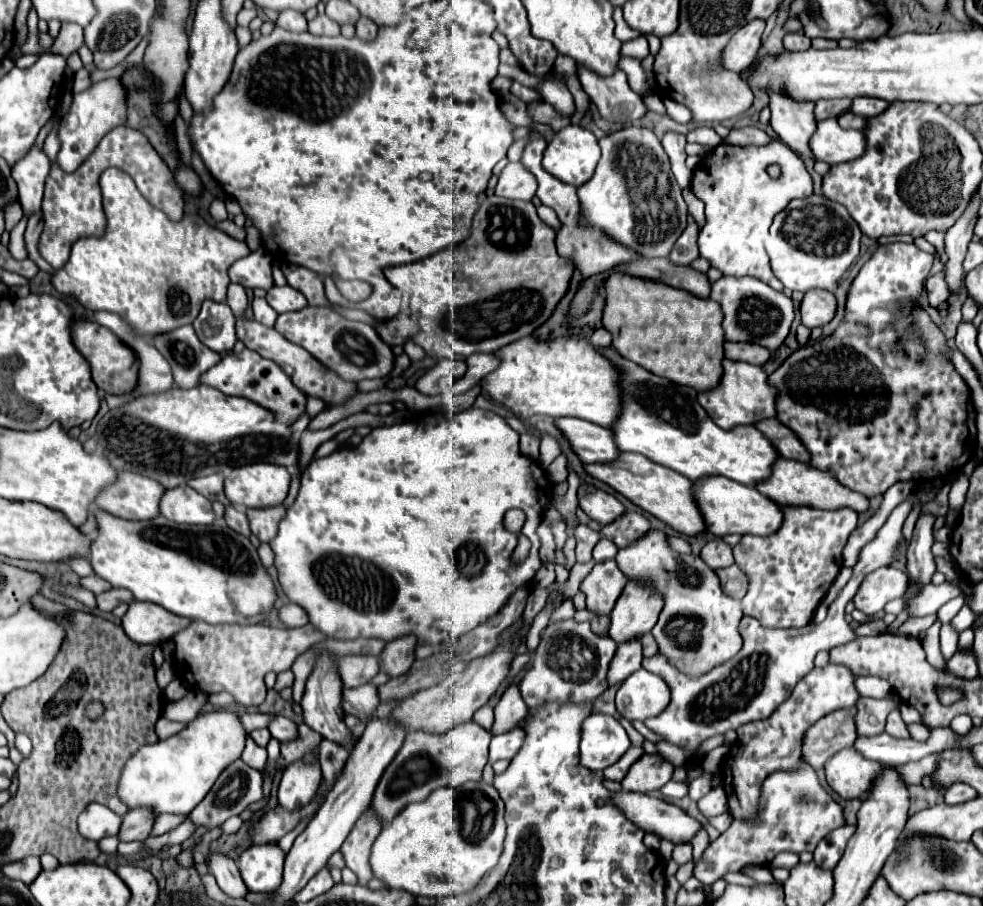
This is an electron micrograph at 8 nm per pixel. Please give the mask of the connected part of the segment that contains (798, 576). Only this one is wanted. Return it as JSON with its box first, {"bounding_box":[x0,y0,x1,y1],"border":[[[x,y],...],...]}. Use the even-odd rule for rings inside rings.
{"bounding_box":[734,505,858,627],"border":[[[782,505],[782,515],[786,517],[786,521],[780,525],[776,533],[768,537],[744,535],[740,543],[734,547],[736,565],[750,577],[748,593],[742,599],[742,611],[744,615],[756,617],[764,627],[806,627],[812,621],[814,611],[820,605],[820,599],[824,599],[842,567],[842,549],[850,533],[856,529],[858,515],[852,509],[822,511],[794,505]]]}

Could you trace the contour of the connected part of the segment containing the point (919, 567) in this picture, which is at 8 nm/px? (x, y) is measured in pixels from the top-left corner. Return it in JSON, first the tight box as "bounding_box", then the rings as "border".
{"bounding_box":[908,513,936,587],"border":[[[924,513],[918,517],[916,527],[914,527],[914,535],[912,541],[908,545],[908,575],[910,575],[910,583],[920,583],[920,587],[930,583],[930,577],[936,571],[934,565],[934,555],[930,551],[934,537],[932,537],[932,527],[934,527],[936,517],[932,513]]]}

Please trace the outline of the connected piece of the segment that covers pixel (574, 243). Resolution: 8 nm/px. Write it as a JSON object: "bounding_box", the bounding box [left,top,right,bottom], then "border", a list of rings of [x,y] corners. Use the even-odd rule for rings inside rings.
{"bounding_box":[522,139,640,277],"border":[[[544,139],[530,141],[526,145],[524,153],[522,153],[522,165],[538,179],[536,197],[542,201],[542,205],[552,207],[556,211],[556,215],[560,217],[560,227],[556,229],[556,249],[558,249],[558,253],[562,257],[574,259],[576,269],[580,269],[584,273],[584,277],[600,275],[600,273],[606,273],[608,269],[612,269],[612,267],[616,267],[620,263],[630,263],[634,259],[640,259],[640,255],[634,249],[628,249],[626,245],[620,245],[618,241],[614,241],[612,237],[602,233],[600,227],[582,223],[582,207],[580,207],[578,195],[576,195],[576,187],[558,181],[556,177],[552,177],[550,173],[546,173],[542,169],[542,153],[544,153],[544,149],[546,149],[546,141]]]}

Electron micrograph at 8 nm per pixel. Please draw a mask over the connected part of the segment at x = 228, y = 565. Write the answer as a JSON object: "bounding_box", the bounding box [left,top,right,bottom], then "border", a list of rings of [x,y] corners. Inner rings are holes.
{"bounding_box":[90,509,276,623],"border":[[[92,509],[98,535],[90,545],[94,573],[112,587],[126,587],[138,601],[152,601],[170,613],[218,623],[260,623],[274,607],[276,591],[250,539],[228,525],[176,525],[164,517],[126,521]]]}

